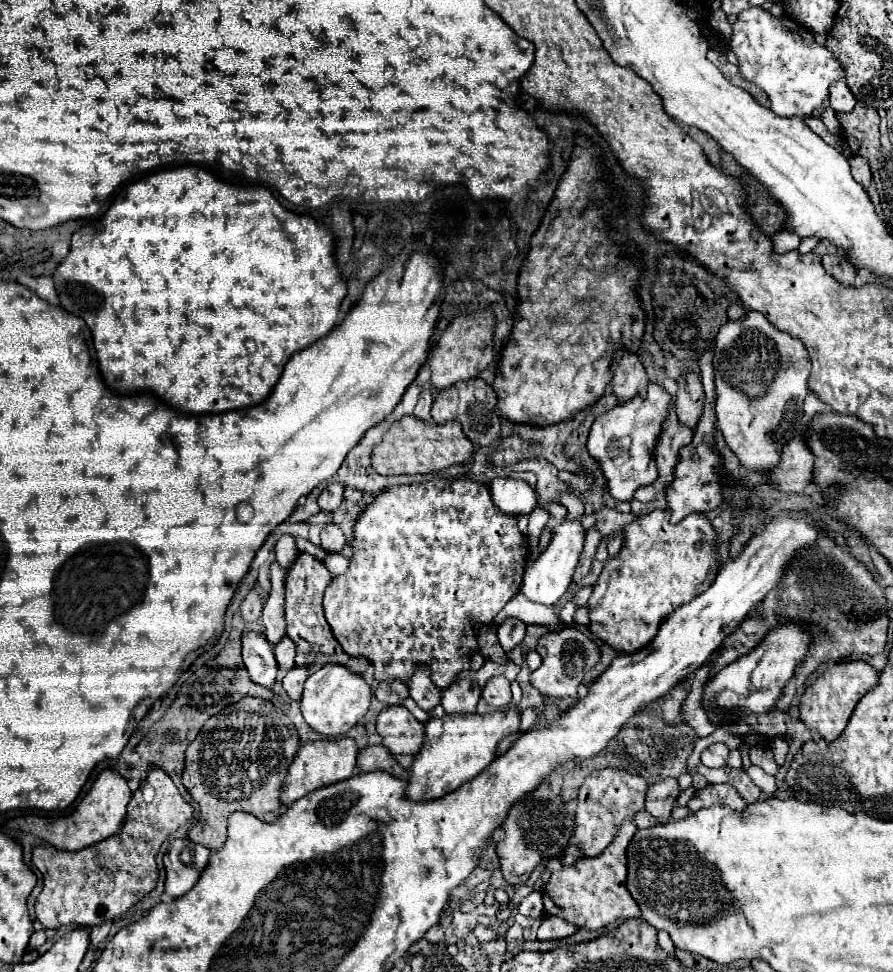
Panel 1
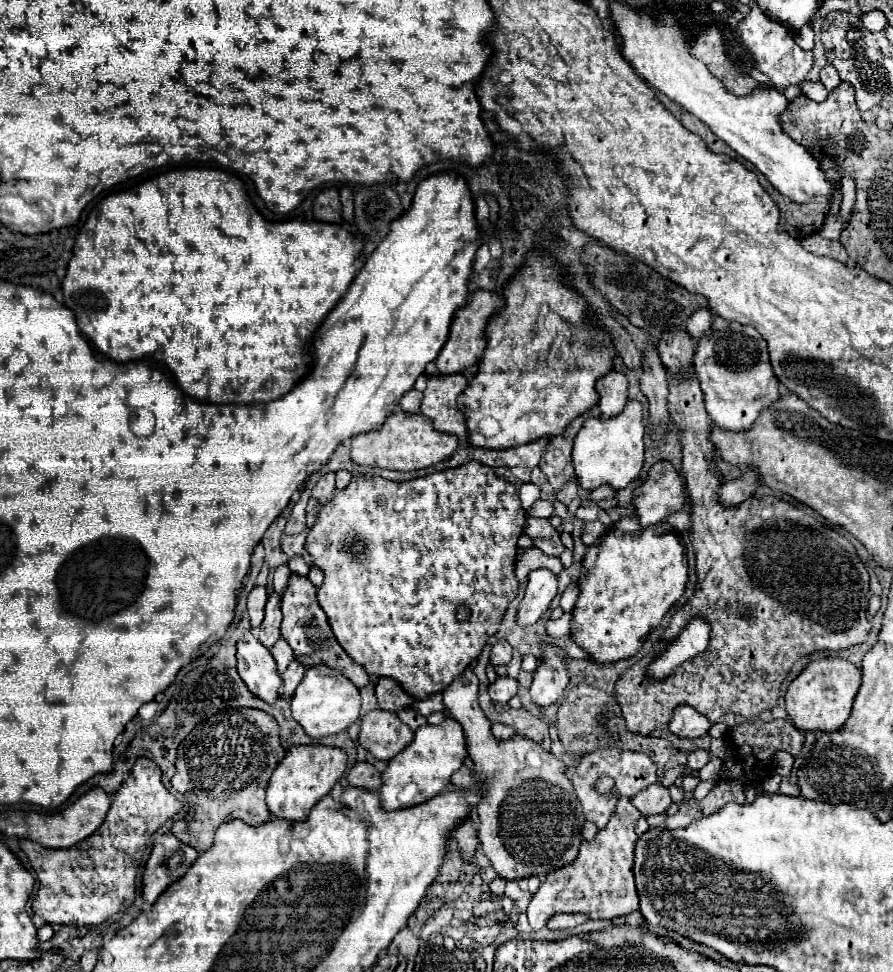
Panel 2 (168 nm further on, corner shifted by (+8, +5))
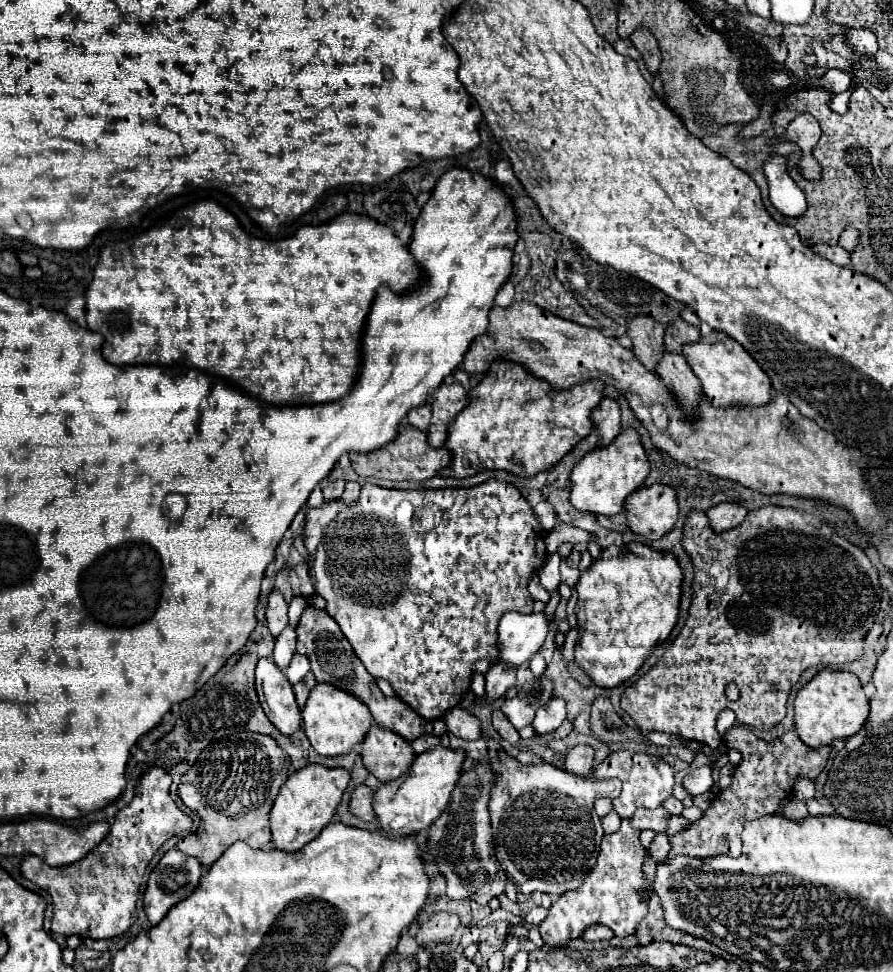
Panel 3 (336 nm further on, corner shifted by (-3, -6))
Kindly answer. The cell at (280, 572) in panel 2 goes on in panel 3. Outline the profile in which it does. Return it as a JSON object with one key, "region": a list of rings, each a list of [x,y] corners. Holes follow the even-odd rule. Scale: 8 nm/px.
{"region":[[[295,595],[289,603],[289,625],[295,627],[297,621],[299,621],[299,615],[303,613],[303,607],[307,605],[307,601],[301,597],[301,595]]]}

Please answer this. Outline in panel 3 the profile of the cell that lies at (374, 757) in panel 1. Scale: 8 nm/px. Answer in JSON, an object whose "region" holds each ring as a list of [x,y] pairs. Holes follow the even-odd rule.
{"region":[[[359,785],[359,787],[355,787],[355,791],[353,791],[349,809],[351,809],[355,815],[363,817],[367,823],[373,823],[375,827],[379,827],[379,819],[377,819],[375,811],[373,811],[373,797],[375,797],[375,791],[373,791],[373,789],[369,789],[367,785]]]}

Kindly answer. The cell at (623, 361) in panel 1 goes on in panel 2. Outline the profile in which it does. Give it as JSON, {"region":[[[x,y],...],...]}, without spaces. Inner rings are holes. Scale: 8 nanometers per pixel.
{"region":[[[606,374],[596,382],[596,392],[600,396],[600,412],[602,418],[618,416],[626,404],[626,390],[628,378],[624,374]]]}

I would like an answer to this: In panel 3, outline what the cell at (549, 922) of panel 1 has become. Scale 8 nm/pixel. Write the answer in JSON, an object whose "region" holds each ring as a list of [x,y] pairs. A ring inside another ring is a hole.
{"region":[[[597,923],[597,925],[587,927],[581,939],[583,939],[583,941],[599,941],[599,939],[611,939],[611,937],[613,937],[613,931],[611,931],[609,927]]]}

